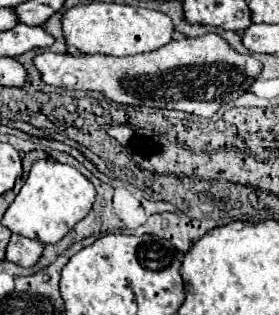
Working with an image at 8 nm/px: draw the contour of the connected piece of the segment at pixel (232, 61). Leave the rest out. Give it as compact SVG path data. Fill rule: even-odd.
M208 33L202 37L172 39L160 49L134 57L84 55L84 53L40 53L34 57L46 85L98 91L106 99L122 105L146 105L158 109L178 109L198 117L212 117L222 103L230 103L244 93L244 87L262 71L262 63L252 55L236 53L222 37Z

